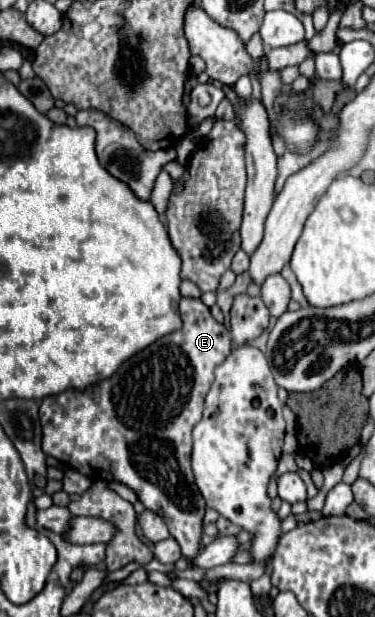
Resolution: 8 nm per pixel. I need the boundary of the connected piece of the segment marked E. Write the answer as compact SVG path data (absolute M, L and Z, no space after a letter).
M182 299L180 317L184 319L180 331L164 335L138 355L124 361L110 379L104 379L86 391L64 391L42 399L40 423L44 433L42 451L46 455L68 463L92 481L118 481L134 489L144 507L164 519L170 535L178 541L182 555L190 563L200 549L202 517L206 509L190 469L192 429L202 419L204 397L214 383L214 369L230 355L232 343L226 327L214 321L210 309L200 299Z

